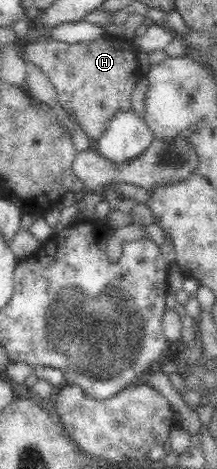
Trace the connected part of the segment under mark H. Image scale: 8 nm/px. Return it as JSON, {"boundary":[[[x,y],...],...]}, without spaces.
{"boundary":[[[105,34],[92,43],[67,44],[41,37],[34,42],[19,44],[27,63],[36,65],[54,85],[56,103],[75,119],[92,144],[104,135],[114,115],[131,109],[132,91],[143,77],[138,49],[132,40]]]}

